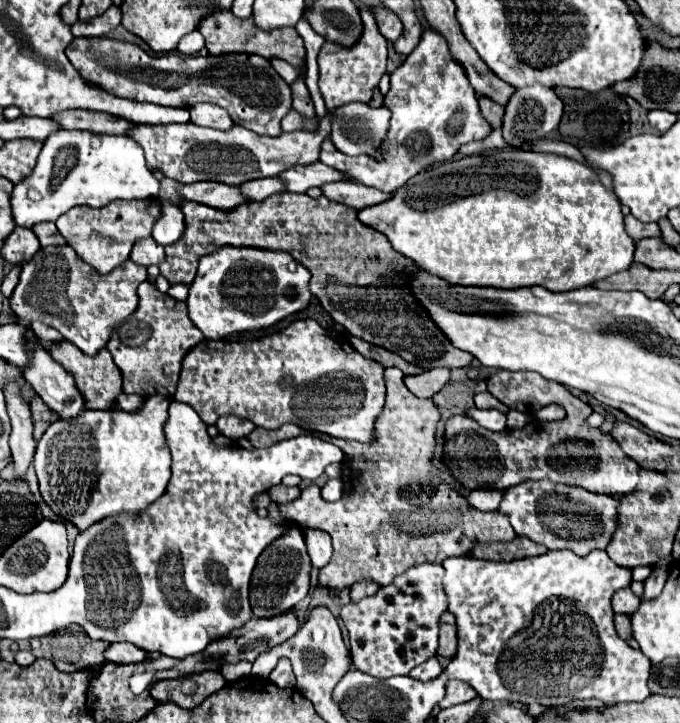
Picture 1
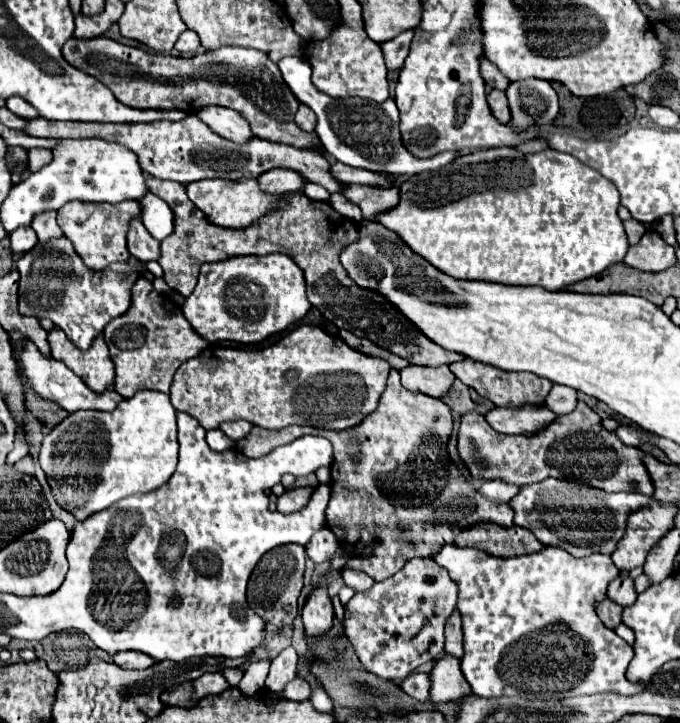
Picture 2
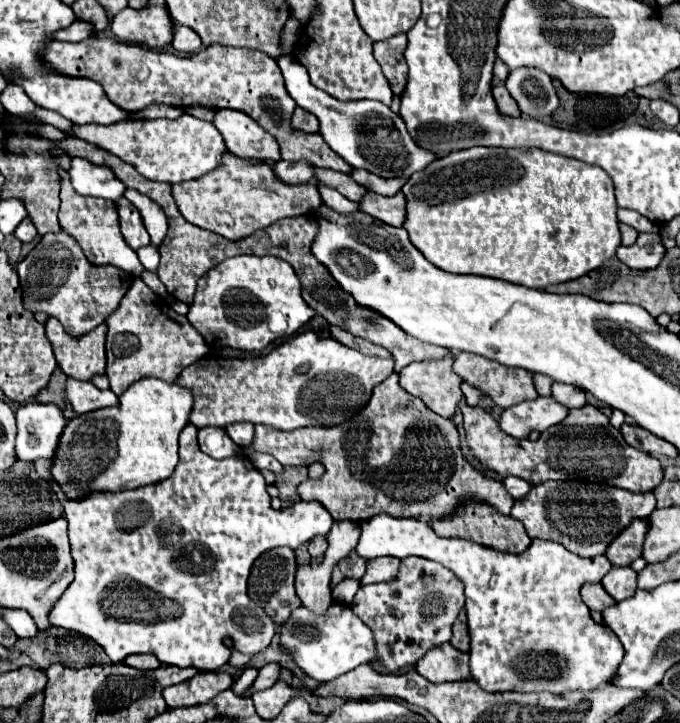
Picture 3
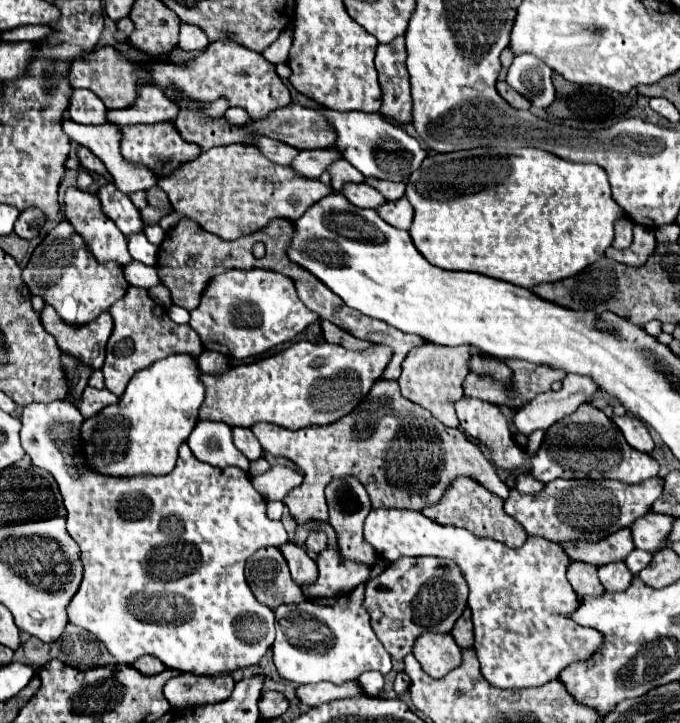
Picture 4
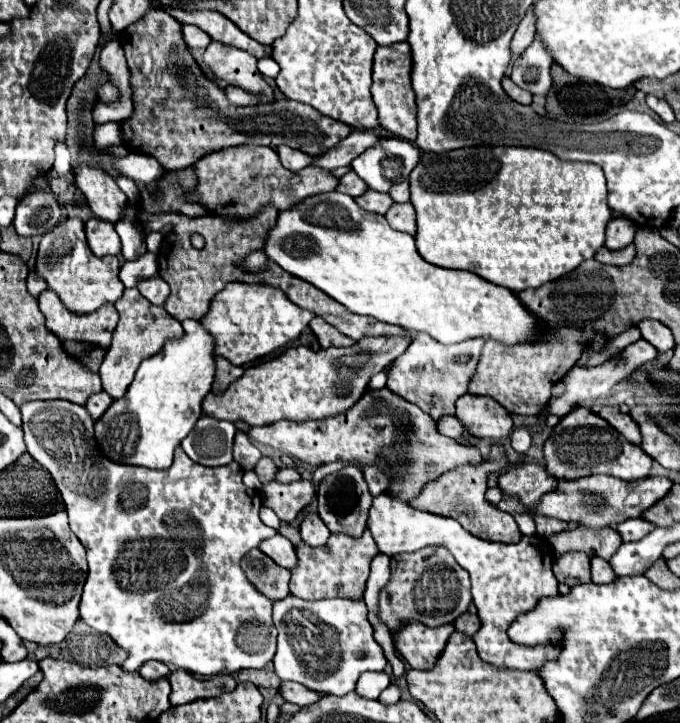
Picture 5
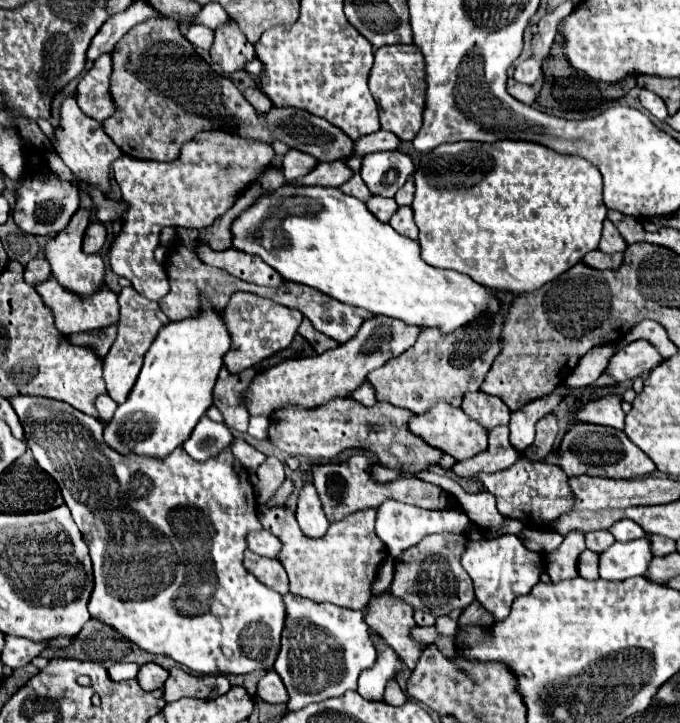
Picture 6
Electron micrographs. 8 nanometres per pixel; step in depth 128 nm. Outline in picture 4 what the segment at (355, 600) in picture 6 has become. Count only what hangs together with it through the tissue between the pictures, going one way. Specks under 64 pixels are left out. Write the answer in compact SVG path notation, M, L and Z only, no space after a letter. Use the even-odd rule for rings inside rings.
M328 544L320 556L316 556L318 566L318 578L312 584L304 584L302 592L306 598L338 598L358 584L366 582L370 578L370 566L368 564L354 564L350 560L344 560L334 544Z

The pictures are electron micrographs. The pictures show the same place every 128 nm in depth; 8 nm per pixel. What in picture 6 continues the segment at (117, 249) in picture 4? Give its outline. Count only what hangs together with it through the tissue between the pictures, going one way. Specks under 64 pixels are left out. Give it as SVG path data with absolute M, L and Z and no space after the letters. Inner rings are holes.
M96 222L96 224L90 224L86 234L84 234L84 242L82 242L82 248L84 248L84 254L96 254L102 250L106 242L106 228Z

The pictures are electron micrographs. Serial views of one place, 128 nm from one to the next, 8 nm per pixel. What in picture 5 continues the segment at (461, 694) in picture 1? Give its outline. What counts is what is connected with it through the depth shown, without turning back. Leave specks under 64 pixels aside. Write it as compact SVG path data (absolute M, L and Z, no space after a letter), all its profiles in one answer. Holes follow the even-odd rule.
M416 620L404 626L406 628L400 628L400 632L392 636L398 654L404 658L404 662L410 664L410 668L432 668L450 634L454 632L454 626L444 624L440 628L428 628L424 624L416 624Z

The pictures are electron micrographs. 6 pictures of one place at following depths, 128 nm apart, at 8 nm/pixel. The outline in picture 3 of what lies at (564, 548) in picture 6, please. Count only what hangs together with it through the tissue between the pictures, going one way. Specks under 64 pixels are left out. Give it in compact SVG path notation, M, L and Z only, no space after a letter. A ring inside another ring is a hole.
M596 582L596 584L584 584L584 586L580 588L580 596L582 596L584 604L586 604L590 610L596 610L596 612L600 612L602 608L614 604L614 598L602 588L600 582Z

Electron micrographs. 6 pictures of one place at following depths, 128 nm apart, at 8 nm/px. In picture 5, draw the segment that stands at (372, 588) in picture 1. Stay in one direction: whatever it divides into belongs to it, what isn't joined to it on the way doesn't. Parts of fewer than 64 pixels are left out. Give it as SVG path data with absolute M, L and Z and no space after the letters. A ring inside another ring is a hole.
M346 466L338 472L328 474L318 486L318 514L330 532L344 532L350 536L360 536L368 520L368 510L372 506L372 494L368 492L366 480L356 466Z

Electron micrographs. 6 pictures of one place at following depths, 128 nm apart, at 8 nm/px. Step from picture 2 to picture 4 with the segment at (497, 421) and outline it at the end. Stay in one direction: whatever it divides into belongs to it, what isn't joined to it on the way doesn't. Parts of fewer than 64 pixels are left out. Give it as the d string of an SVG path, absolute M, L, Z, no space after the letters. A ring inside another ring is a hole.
M568 374L564 378L562 390L558 392L550 390L550 392L538 394L524 408L516 410L514 426L518 428L520 434L526 434L526 436L534 430L546 430L554 422L572 414L580 404L590 402L596 392L598 392L596 382L590 376Z

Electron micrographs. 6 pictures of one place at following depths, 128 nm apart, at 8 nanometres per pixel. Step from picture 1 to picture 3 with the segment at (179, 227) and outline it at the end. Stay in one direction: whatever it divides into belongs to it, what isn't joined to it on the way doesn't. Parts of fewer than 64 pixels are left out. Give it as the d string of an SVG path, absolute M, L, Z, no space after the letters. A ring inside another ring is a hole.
M126 188L124 198L128 198L138 208L138 212L144 218L144 226L150 234L150 242L154 246L158 246L164 240L166 230L168 230L168 220L164 216L164 212L160 210L160 206L154 204L152 200L148 200L148 196L142 196L140 192L136 192L134 188Z

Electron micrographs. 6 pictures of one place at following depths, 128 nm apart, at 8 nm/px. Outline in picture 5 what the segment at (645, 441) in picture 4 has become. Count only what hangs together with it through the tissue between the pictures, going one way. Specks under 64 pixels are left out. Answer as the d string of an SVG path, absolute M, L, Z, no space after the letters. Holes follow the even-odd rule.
M602 406L598 412L596 412L600 418L604 418L612 428L616 428L628 442L632 444L640 444L640 430L636 426L636 422L626 414L626 412L618 412L610 406Z

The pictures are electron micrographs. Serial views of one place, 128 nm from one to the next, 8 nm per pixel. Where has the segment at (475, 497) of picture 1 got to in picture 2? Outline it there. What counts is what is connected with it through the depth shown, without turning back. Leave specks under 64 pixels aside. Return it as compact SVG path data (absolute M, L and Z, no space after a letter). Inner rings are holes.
M501 480L486 481L480 488L480 492L489 498L497 498L503 502L510 501L518 494L520 487L507 484Z

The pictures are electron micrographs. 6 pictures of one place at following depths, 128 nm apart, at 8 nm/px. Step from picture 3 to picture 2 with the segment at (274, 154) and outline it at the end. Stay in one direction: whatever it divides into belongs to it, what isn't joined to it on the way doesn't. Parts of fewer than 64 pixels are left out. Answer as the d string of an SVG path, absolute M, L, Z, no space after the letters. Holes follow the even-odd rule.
M206 106L198 110L196 116L202 122L206 122L216 134L228 140L236 140L242 144L244 140L252 140L252 130L248 120L244 120L244 116L240 116L236 110L222 108L222 106Z

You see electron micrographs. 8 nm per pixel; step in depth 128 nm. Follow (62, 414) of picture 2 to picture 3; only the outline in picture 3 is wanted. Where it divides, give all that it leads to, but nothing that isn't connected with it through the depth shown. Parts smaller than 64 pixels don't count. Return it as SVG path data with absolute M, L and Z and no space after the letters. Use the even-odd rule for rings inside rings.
M56 368L54 374L52 374L52 378L50 378L48 388L44 388L44 390L36 396L36 400L38 400L38 402L52 402L52 404L60 406L60 410L64 412L66 418L74 418L76 414L74 414L72 406L68 406L68 400L66 400L66 396L64 396L64 384L66 384L66 380L68 380L68 378L64 376L64 372L60 372L60 368Z

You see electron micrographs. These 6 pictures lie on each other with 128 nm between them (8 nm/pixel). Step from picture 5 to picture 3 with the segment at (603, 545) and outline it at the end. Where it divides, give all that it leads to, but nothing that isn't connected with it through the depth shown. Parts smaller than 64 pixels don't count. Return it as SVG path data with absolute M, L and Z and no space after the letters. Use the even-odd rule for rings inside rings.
M632 520L632 524L616 536L616 540L608 546L604 556L610 560L612 566L630 566L636 558L642 556L644 536L648 532L646 520Z

